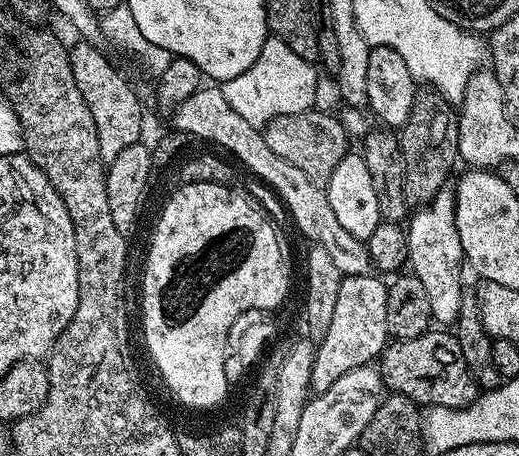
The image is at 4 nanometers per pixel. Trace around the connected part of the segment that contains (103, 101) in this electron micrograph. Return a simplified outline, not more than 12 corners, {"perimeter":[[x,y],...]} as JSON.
{"perimeter":[[86,39],[69,46],[109,163],[143,140],[142,101]]}

